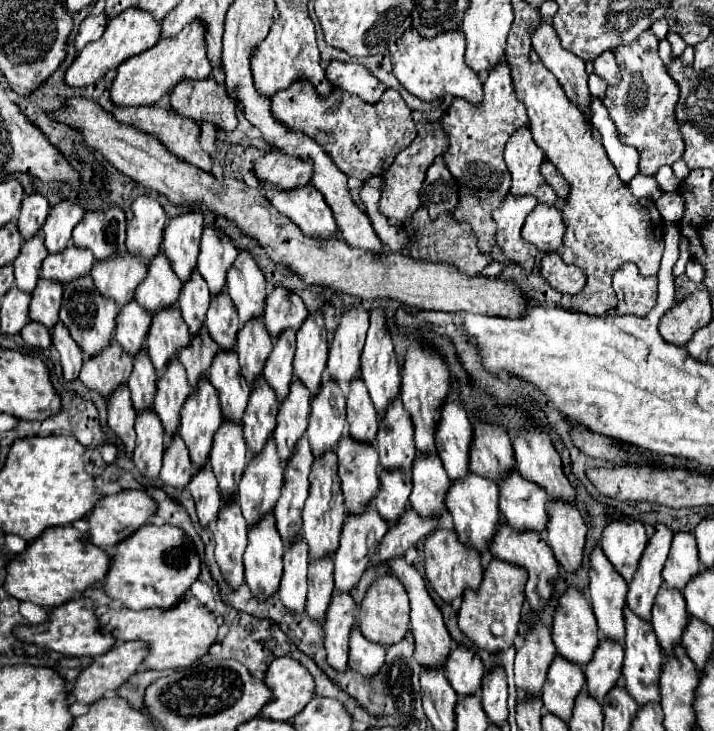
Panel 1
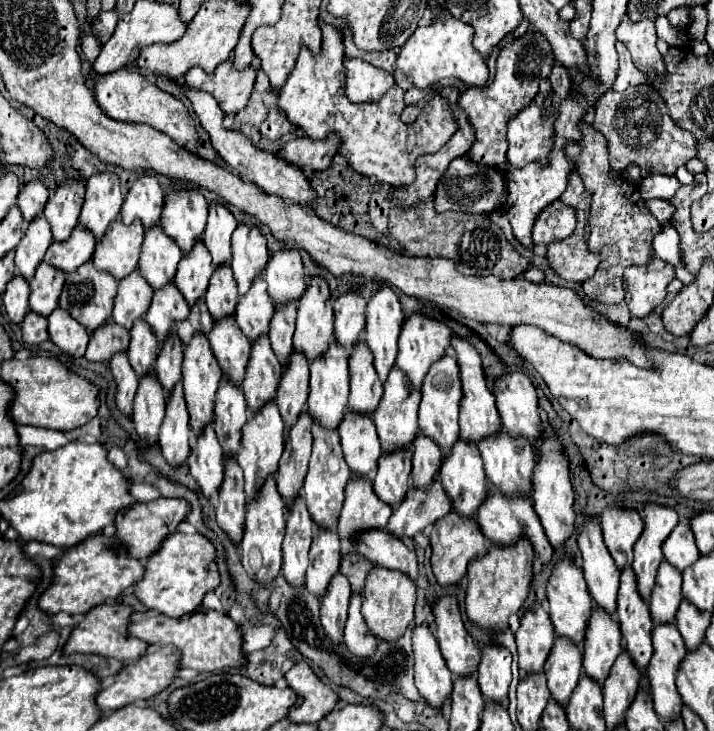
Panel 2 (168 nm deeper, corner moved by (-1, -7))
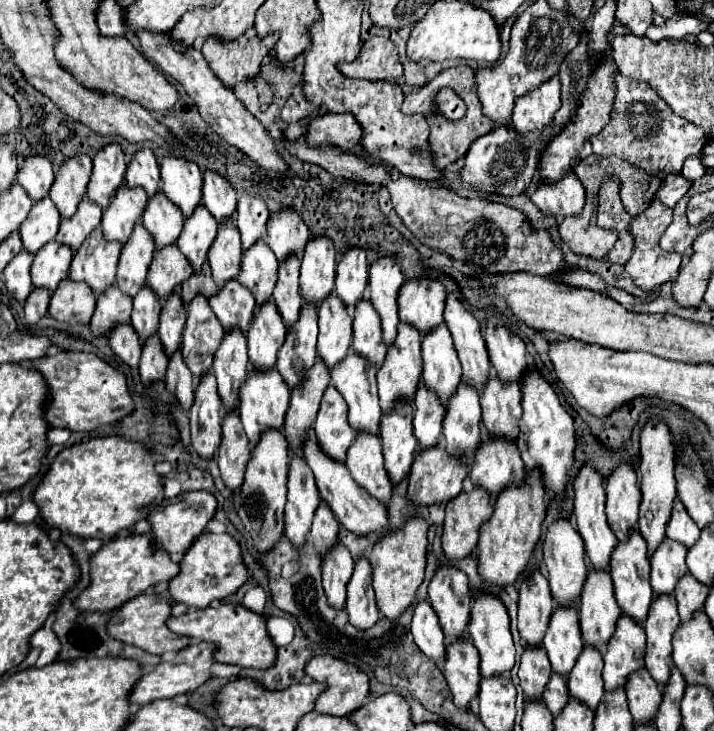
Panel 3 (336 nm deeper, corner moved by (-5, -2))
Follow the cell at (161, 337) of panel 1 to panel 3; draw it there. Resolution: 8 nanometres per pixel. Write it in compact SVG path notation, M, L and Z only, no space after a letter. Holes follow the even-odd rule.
M172 243L154 253L154 259L148 267L148 283L160 295L160 299L166 299L192 273L194 269L190 261L180 253L176 243Z

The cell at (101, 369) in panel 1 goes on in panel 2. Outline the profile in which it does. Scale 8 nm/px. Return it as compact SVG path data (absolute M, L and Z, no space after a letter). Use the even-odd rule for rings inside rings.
M110 322L106 324L106 328L102 328L102 332L98 332L98 336L90 338L84 358L88 362L108 364L114 354L126 352L128 344L130 344L130 334L124 328L118 328L118 324Z

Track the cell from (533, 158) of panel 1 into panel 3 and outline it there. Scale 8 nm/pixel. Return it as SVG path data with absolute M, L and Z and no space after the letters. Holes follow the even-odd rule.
M554 75L552 79L540 83L528 95L516 99L512 125L518 133L542 131L542 127L550 123L558 107L560 107L560 79L558 75Z

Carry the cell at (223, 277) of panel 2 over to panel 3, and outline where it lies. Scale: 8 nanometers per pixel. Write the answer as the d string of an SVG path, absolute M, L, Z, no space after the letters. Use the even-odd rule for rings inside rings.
M226 217L218 223L218 235L208 251L208 263L212 267L212 277L218 287L224 281L238 277L242 257L242 241L240 231L236 227L234 217Z

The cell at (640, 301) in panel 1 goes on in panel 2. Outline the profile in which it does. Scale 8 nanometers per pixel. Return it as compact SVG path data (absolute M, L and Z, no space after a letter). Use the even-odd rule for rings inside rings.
M654 256L646 266L630 266L624 270L626 304L632 318L648 316L666 298L666 286L674 278L674 268Z

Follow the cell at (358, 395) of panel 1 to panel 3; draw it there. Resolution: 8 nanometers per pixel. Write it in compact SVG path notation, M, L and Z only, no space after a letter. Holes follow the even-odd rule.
M364 297L358 301L354 309L354 337L352 337L352 349L374 361L378 367L382 365L382 359L386 355L386 343L382 339L382 325L380 315L372 307L370 299Z

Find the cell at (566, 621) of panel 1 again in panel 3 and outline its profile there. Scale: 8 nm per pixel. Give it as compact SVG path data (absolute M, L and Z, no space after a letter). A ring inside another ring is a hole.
M556 519L550 527L548 527L548 535L544 539L544 563L548 569L548 581L550 581L550 591L552 597L556 599L558 605L574 605L576 607L576 599L580 597L582 585L586 581L588 575L588 567L584 561L586 553L584 553L584 541L580 537L580 533L572 527L572 523L568 519Z

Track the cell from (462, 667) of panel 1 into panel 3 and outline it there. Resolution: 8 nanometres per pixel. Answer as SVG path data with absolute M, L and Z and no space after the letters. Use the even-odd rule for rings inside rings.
M440 565L428 585L428 599L440 617L444 635L464 637L470 619L468 577L454 565Z

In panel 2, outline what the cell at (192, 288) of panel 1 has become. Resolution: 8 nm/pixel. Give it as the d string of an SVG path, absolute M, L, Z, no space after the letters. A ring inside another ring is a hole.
M198 242L198 248L180 260L178 276L174 276L174 282L190 308L206 294L212 274L214 268L210 264L210 256L206 256L206 248L202 248L202 242Z

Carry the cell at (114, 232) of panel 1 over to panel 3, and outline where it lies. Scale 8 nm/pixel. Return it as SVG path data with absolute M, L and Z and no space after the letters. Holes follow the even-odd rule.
M116 141L102 147L94 155L94 169L88 183L88 197L106 209L110 205L110 197L124 181L124 171L126 171L126 157L122 147Z

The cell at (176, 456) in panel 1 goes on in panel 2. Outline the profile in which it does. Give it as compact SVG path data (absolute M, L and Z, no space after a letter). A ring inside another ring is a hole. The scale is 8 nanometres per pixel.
M178 384L178 388L174 388L174 396L166 400L166 416L160 428L160 448L172 468L184 466L192 452L192 432L188 426L188 410L182 394L182 384Z

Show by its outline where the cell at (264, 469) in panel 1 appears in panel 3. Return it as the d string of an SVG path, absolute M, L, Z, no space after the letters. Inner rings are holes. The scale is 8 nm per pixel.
M250 367L250 375L242 383L238 411L240 411L240 417L242 417L244 431L246 431L246 435L248 435L248 439L250 439L252 445L258 443L262 431L266 431L270 427L282 429L288 405L290 405L290 387L286 385L286 381L278 373L278 369L276 367L270 367L270 369Z

